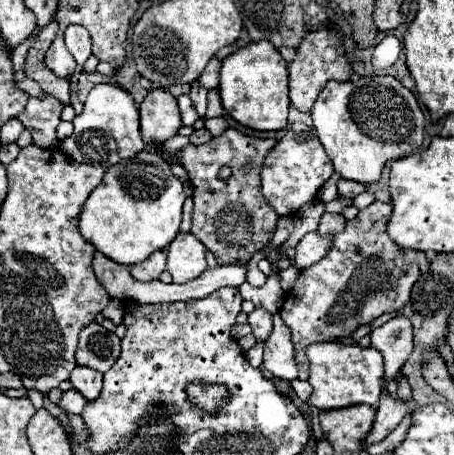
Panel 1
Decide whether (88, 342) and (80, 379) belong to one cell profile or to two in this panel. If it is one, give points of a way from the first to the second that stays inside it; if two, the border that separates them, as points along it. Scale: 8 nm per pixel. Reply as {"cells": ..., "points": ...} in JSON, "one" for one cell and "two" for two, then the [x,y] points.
{"cells":"two","points":[[78,364],[86,365],[87,367],[90,367],[95,371],[100,371],[104,374]]}

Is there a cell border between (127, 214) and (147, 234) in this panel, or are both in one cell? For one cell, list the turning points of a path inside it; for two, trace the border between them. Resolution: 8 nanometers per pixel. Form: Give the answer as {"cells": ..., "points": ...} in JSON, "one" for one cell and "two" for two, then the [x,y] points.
{"cells":"one","points":[[137,224]]}

